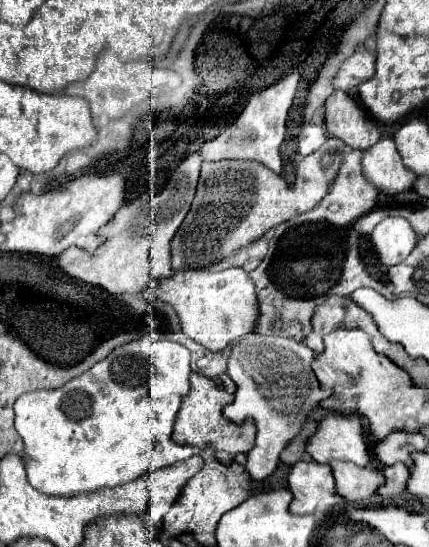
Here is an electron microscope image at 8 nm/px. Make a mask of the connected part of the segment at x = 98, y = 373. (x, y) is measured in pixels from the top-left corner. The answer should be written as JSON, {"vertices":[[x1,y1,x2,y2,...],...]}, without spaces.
{"vertices":[[140,338,114,348,104,360,82,376,56,390,36,390,22,394,16,404,16,430,24,440,24,464,28,482,50,496,76,496,98,488,114,488,140,478,150,466,172,466,194,454,188,444,172,440,174,420,182,398,190,390,190,352,170,340]]}

